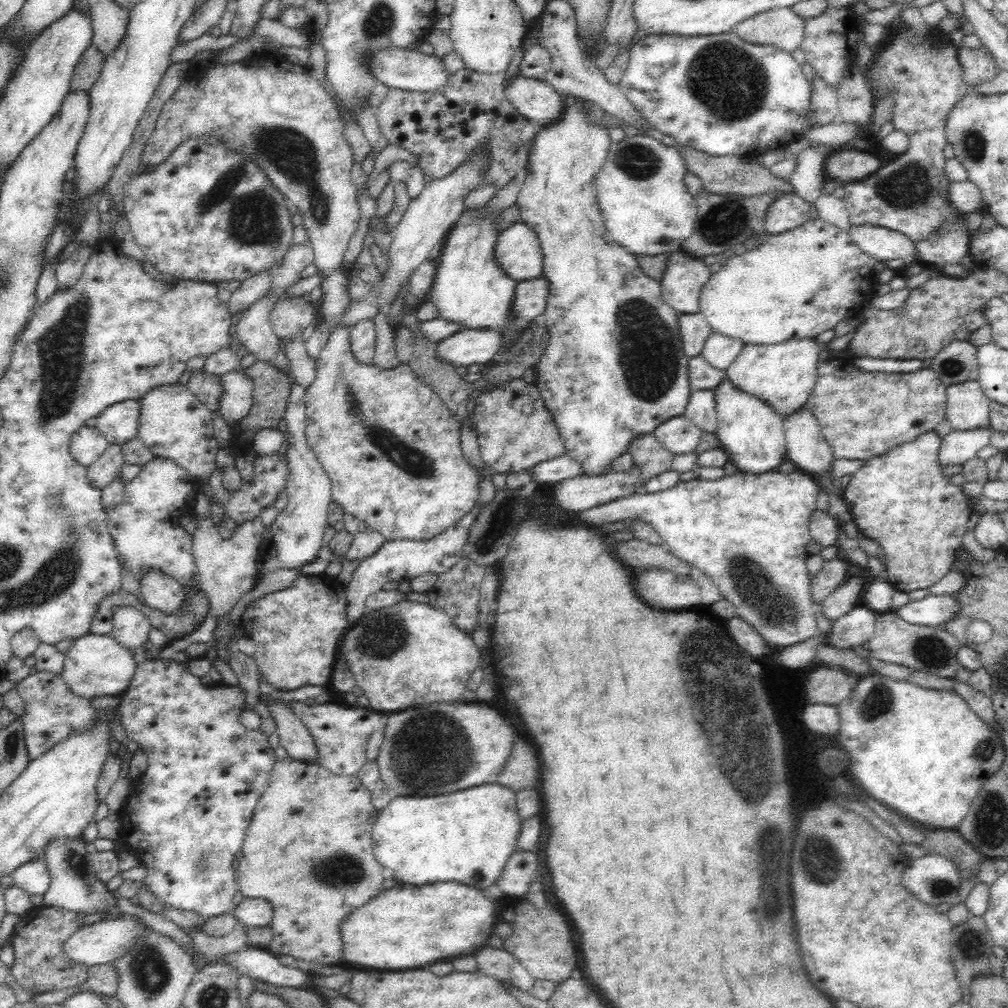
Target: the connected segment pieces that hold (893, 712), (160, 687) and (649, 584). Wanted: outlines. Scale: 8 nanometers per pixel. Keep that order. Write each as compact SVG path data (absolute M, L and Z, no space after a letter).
M876 672L858 678L852 696L836 706L841 719L838 740L849 757L848 776L868 796L928 830L956 830L981 784L1004 762L1001 736L988 729L957 693L890 680Z
M140 657L137 663L135 674L132 677L129 688L121 695L119 704L120 721L122 729L128 735L128 740L136 742L141 751L149 761L149 766L144 774L141 774L134 780L133 793L128 802L119 810L118 815L121 823L121 839L127 848L134 852L140 862L145 862L148 867L148 875L143 881L145 886L158 900L171 906L176 910L194 911L202 913L206 920L213 916L224 914L232 907L232 899L237 892L237 886L234 880L235 869L232 862L237 859L236 854L241 850L242 843L250 827L255 806L258 804L260 795L270 784L270 775L273 770L276 758L274 750L268 745L268 738L261 734L260 730L247 730L238 720L238 712L226 712L212 716L208 720L208 687L202 684L197 676L190 674L187 665L181 664L174 659L160 659L149 661L145 657Z
M632 570L636 576L636 588L640 596L652 604L652 607L679 611L697 609L701 605L701 594L698 583L690 576L678 576L659 570L639 572Z

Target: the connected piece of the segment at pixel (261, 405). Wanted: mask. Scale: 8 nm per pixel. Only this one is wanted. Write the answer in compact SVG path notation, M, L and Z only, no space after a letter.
M256 362L247 368L240 369L253 384L252 389L252 406L248 414L243 416L233 427L233 434L230 440L232 456L250 450L253 446L254 436L260 430L276 430L280 426L285 413L286 401L288 398L289 388L291 385L290 374L283 374L277 368L270 366L267 362Z

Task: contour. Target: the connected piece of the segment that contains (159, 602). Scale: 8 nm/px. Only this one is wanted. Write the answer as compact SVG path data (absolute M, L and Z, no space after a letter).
M148 570L140 583L140 590L147 606L159 610L166 616L182 614L186 591L173 578Z

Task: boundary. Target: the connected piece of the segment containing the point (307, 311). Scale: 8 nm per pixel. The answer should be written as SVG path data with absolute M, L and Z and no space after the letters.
M290 297L276 302L269 314L269 322L275 336L282 340L286 338L299 337L307 326L310 326L316 319L316 304L306 302L302 297Z

